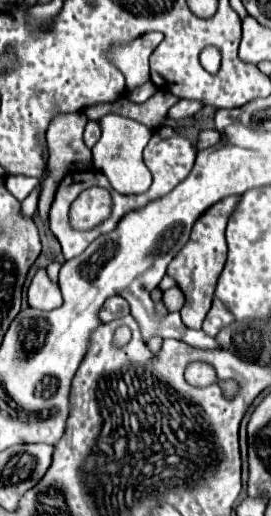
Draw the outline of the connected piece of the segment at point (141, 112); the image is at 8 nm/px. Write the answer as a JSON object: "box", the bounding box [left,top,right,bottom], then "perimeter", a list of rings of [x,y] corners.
{"box":[87,91,179,129],"perimeter":[[[157,91],[147,103],[141,103],[141,105],[135,105],[133,101],[129,101],[127,97],[123,97],[121,101],[117,103],[111,103],[111,105],[105,105],[105,107],[89,107],[87,111],[87,117],[97,121],[99,117],[103,117],[105,113],[109,111],[115,111],[119,115],[125,115],[125,117],[131,117],[143,125],[147,125],[149,129],[157,129],[159,125],[163,125],[165,117],[167,117],[167,109],[171,105],[175,105],[179,99],[175,95],[169,95],[169,91]]]}

